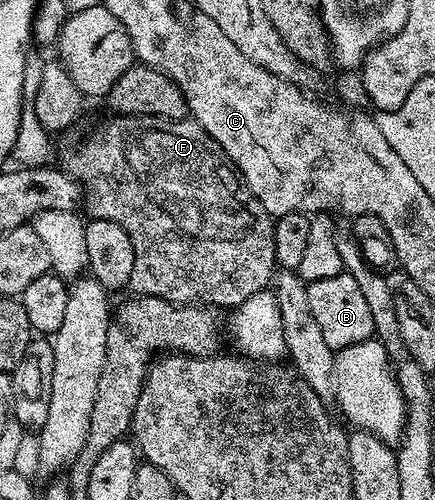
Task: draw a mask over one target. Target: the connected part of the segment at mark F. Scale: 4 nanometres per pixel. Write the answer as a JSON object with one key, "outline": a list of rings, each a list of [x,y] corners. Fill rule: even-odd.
{"outline":[[[112,115],[109,121],[104,121],[81,145],[76,145],[73,149],[68,149],[64,153],[64,162],[62,162],[64,172],[69,173],[74,180],[79,181],[82,186],[82,205],[88,208],[87,216],[89,218],[97,217],[98,219],[106,219],[110,223],[118,223],[118,227],[122,227],[122,231],[126,231],[126,235],[130,235],[130,243],[134,245],[134,269],[130,271],[130,279],[128,280],[128,289],[133,294],[141,297],[157,297],[158,299],[166,299],[173,301],[176,305],[203,305],[205,307],[221,307],[220,305],[229,305],[235,307],[241,305],[246,299],[250,299],[250,295],[255,293],[263,293],[273,284],[274,274],[277,272],[278,266],[276,256],[274,255],[274,219],[266,211],[266,207],[262,207],[262,203],[258,203],[258,199],[248,190],[244,184],[237,168],[228,160],[228,156],[222,151],[222,147],[215,139],[200,126],[200,122],[195,119],[185,119],[183,121],[165,121],[163,117],[145,117],[143,115]]]}

